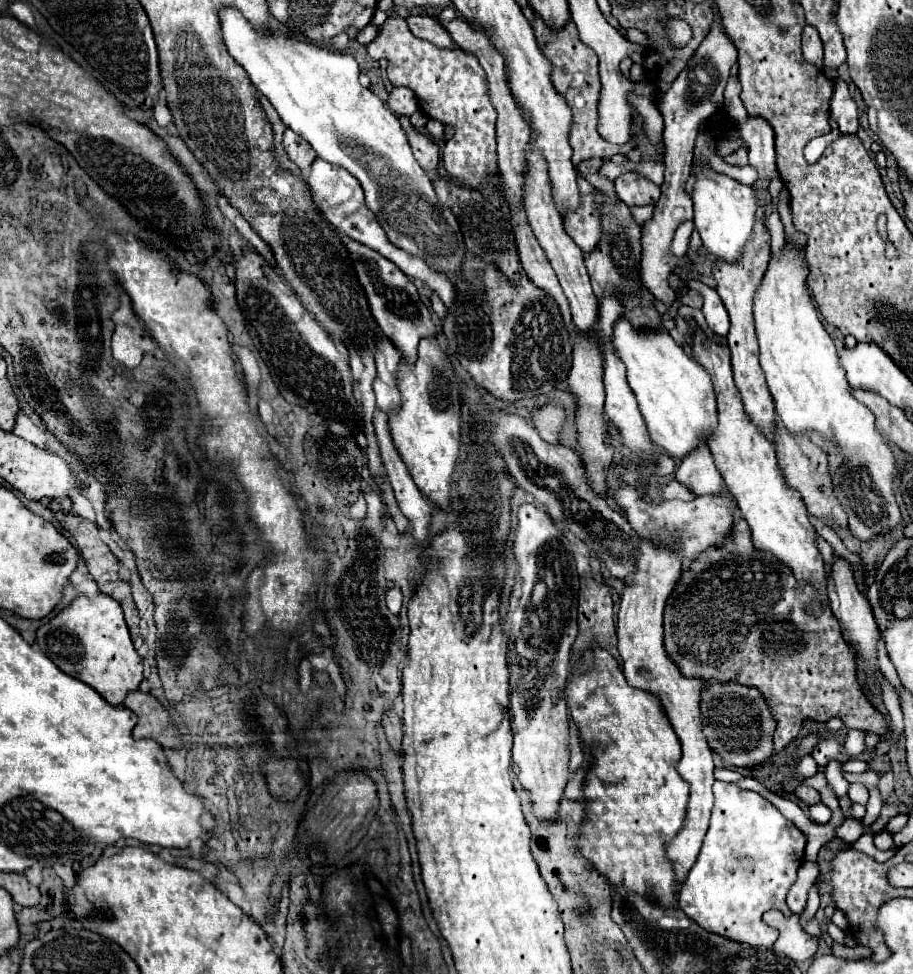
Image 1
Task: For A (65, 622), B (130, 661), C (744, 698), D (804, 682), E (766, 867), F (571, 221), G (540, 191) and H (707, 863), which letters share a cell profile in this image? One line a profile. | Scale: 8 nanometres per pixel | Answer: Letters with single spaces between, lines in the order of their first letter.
A B
C
D
E H
F
G

